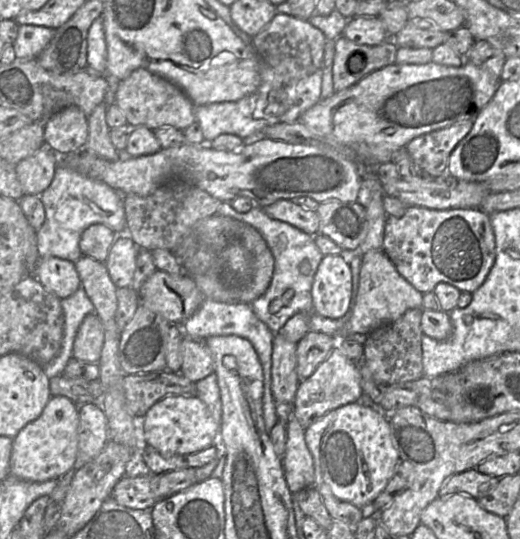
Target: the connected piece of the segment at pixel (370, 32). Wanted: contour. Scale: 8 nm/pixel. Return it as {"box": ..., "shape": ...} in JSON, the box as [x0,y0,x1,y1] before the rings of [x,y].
{"box":[342,17,389,46],"shape":[[[353,17],[342,35],[356,44],[369,46],[380,45],[389,37],[379,17]]]}

